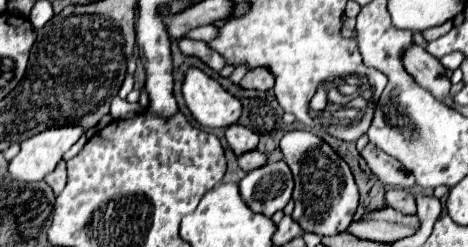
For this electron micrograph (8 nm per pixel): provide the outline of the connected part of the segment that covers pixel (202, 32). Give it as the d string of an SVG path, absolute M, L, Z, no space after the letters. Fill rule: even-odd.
M198 26L186 34L186 38L194 38L194 40L212 40L212 36L216 36L214 26Z

